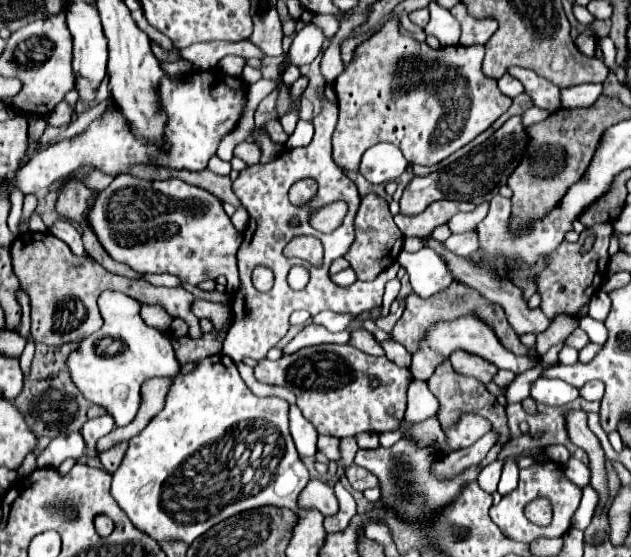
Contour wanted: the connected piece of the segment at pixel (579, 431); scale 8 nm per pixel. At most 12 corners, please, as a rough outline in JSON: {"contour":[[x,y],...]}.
{"contour":[[566,410],[568,438],[590,458],[590,484],[608,496],[604,450],[586,424],[586,412]]}

